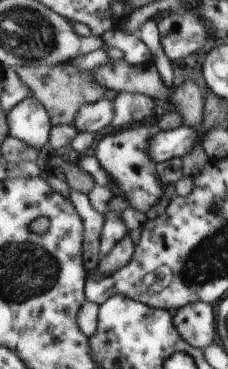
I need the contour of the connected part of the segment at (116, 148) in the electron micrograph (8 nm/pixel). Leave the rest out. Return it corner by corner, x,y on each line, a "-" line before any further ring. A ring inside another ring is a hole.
143,122
131,128
123,128
103,135
93,150
93,156
107,174
107,183
111,183
118,190
129,208
141,213
145,213
155,205
163,194
163,188
155,174
155,162
151,160
151,156
147,156
147,146
153,134
155,132
151,132

